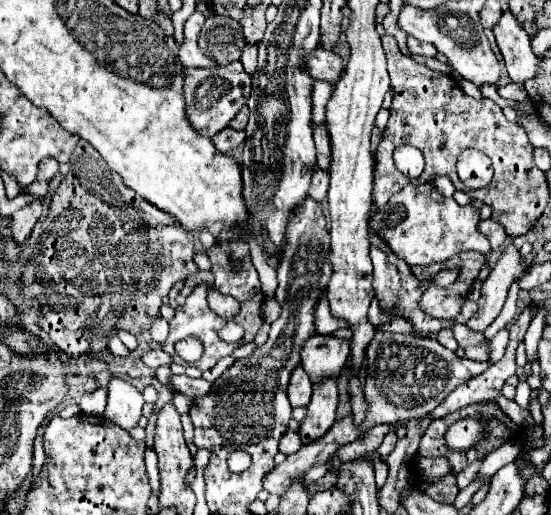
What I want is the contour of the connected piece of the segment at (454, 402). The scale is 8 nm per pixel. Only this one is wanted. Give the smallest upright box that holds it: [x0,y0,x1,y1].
[432,308,530,418]

